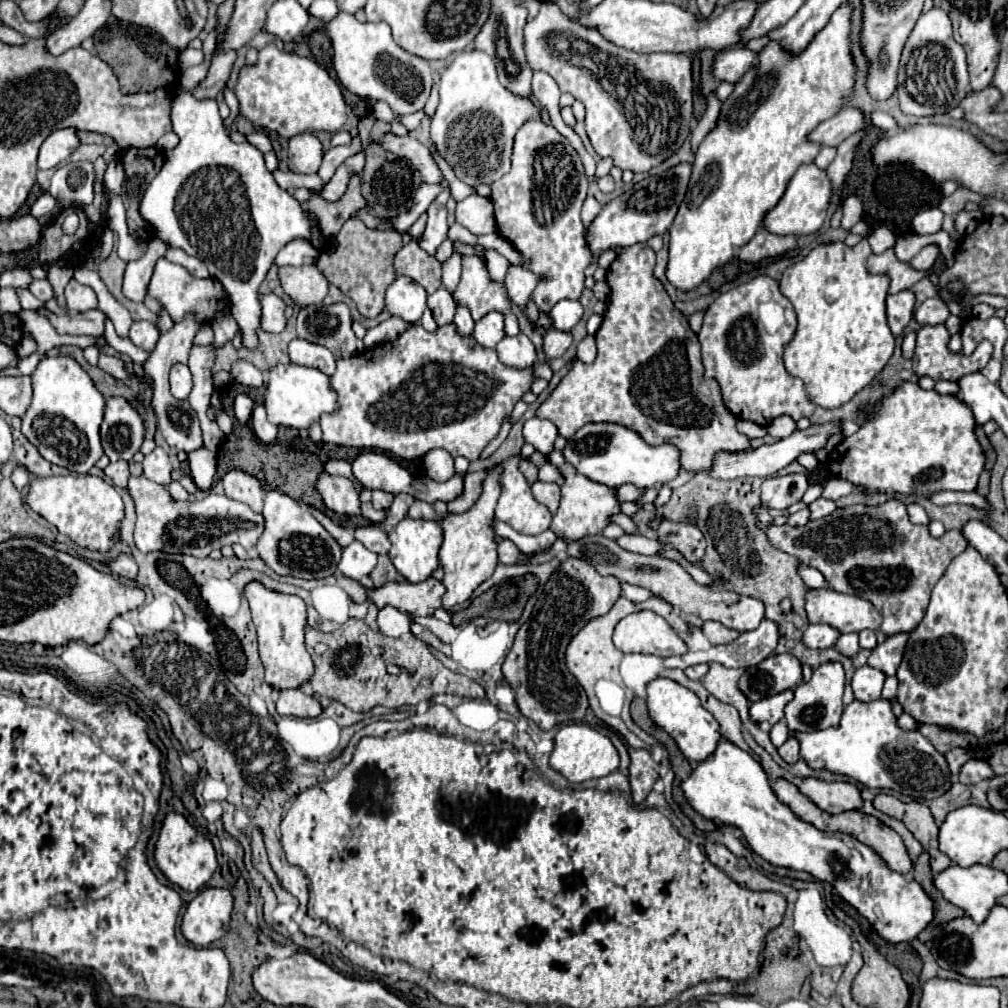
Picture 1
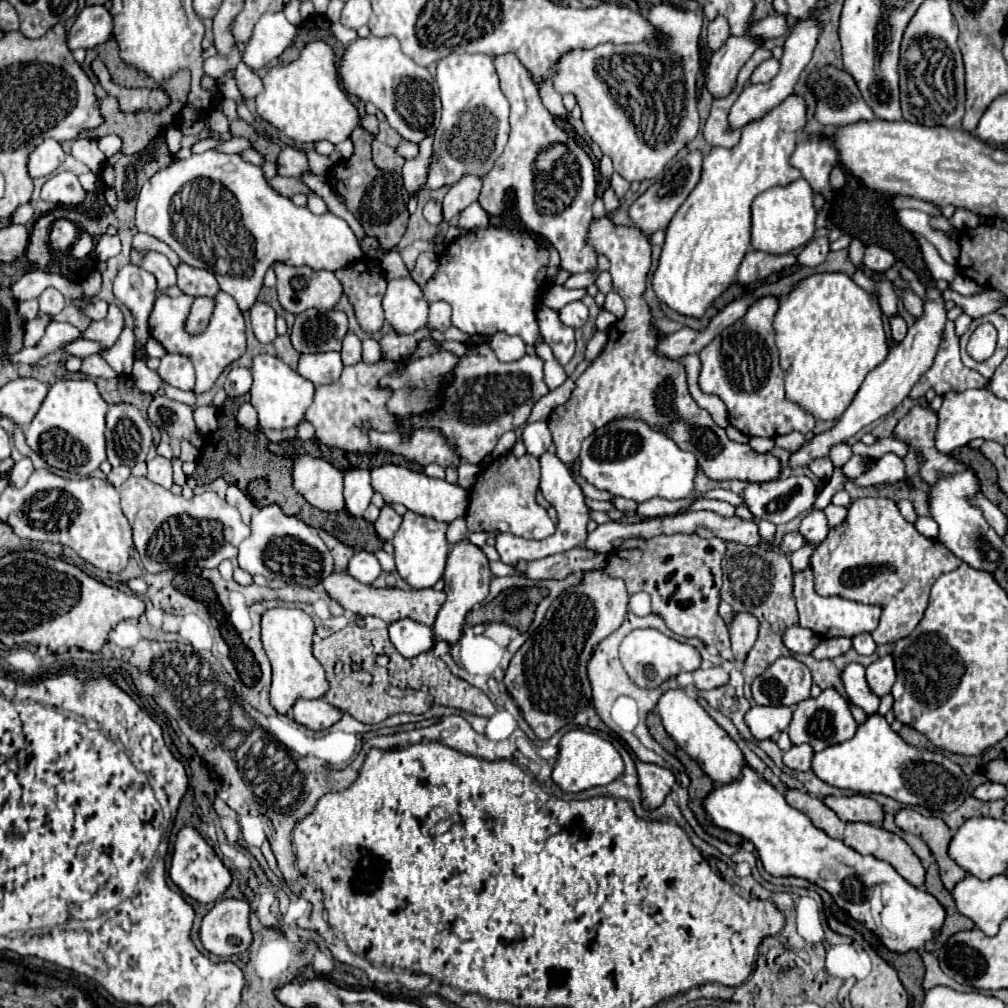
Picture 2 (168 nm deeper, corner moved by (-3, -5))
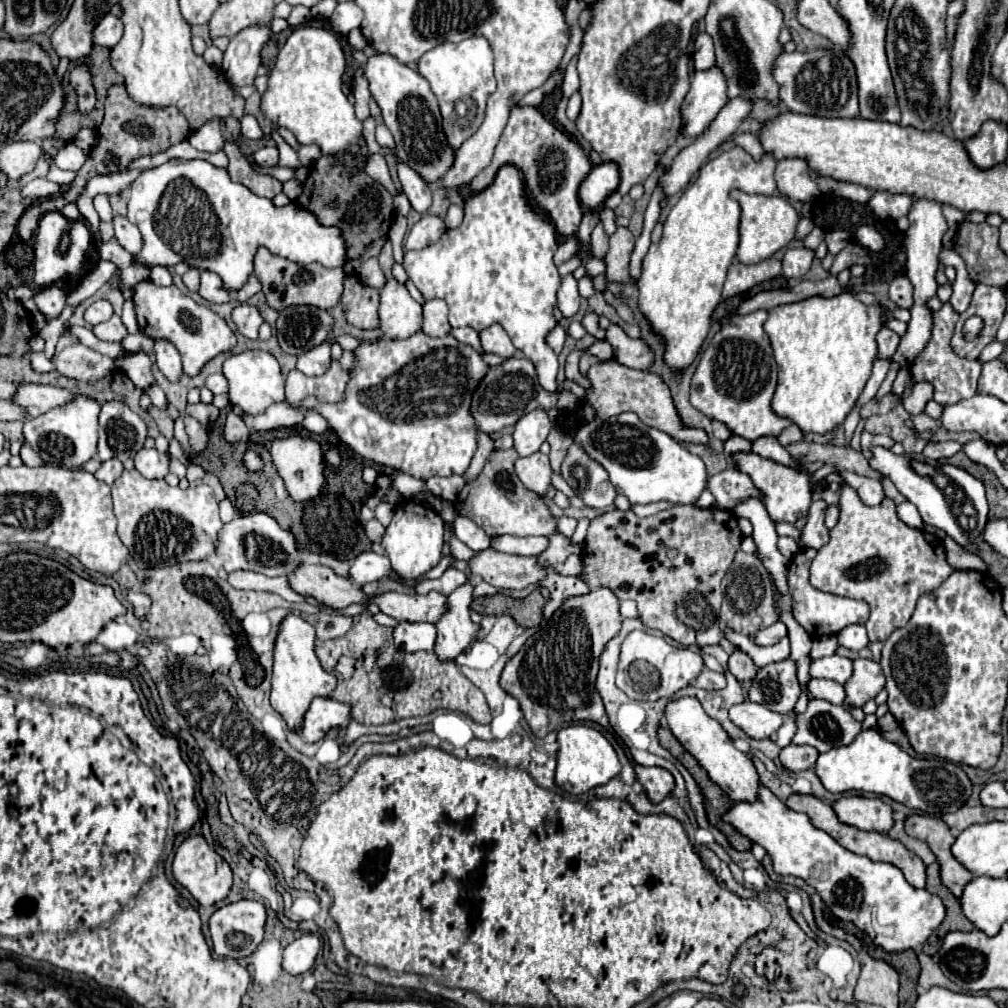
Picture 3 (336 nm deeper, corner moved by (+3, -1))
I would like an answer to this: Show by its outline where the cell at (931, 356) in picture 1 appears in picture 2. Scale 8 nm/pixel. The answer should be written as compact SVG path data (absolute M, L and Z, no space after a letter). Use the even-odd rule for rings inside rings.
M948 321L944 329L944 341L940 343L936 361L924 377L912 387L910 399L922 397L928 389L934 389L936 395L946 395L948 391L966 391L966 389L984 389L988 381L978 373L960 361L960 349L958 349L958 335L954 331L954 323Z

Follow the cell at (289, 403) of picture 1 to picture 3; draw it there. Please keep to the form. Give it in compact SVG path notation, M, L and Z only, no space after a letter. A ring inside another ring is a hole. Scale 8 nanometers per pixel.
M242 351L238 355L232 355L224 361L222 373L230 383L230 401L242 407L244 413L264 413L270 405L286 401L286 379L280 371L276 357L272 357L266 351Z

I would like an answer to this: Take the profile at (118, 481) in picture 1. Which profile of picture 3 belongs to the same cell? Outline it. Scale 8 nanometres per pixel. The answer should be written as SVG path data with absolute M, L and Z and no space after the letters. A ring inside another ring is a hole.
M110 459L110 461L104 461L102 463L102 467L94 473L94 477L100 479L100 481L104 481L104 483L108 483L108 485L112 485L120 477L122 471L124 471L122 463L116 461L116 459Z

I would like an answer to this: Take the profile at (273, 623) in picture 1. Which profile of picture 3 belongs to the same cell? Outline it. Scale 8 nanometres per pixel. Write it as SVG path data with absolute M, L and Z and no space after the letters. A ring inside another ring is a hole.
M290 613L282 619L278 637L274 643L274 671L272 671L272 707L284 717L290 729L298 729L302 725L302 715L308 709L314 697L330 697L336 687L336 677L326 673L314 653L314 627L304 621L300 615Z

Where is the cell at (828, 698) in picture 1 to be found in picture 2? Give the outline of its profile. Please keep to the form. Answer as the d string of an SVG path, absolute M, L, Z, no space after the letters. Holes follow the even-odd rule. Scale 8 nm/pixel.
M824 689L820 693L820 697L816 697L816 699L810 697L808 701L802 701L800 705L796 705L792 723L788 727L788 735L794 745L808 743L808 745L812 745L814 751L822 751L830 745L840 745L840 743L852 739L856 729L858 729L858 723L854 721L852 713L850 713L848 701L844 697L840 697L834 689Z

